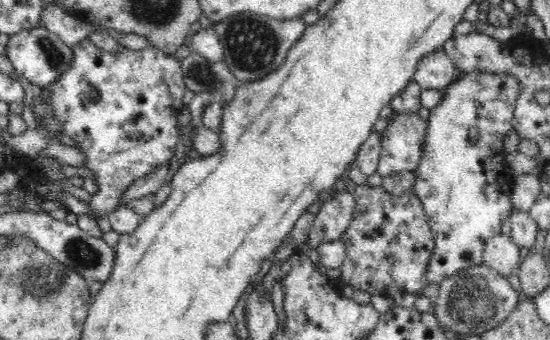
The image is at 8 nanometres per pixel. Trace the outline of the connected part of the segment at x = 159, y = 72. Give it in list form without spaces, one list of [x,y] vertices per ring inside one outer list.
[[[88,38],[71,47],[71,66],[57,81],[41,87],[39,95],[50,104],[52,116],[62,124],[63,136],[78,142],[75,148],[83,147],[84,167],[89,169],[91,180],[98,186],[98,194],[91,195],[90,207],[95,219],[105,218],[121,206],[119,199],[130,184],[169,162],[177,142],[183,142],[179,112],[184,106],[181,98],[188,87],[177,55],[167,54],[151,44],[143,50],[131,50],[121,45],[115,54],[104,52]]]

